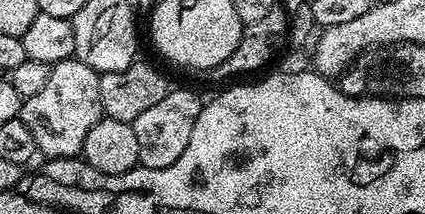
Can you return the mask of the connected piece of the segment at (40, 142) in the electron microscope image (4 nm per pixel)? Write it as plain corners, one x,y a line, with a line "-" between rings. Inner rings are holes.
75,56
70,57
51,66
49,83
45,83
37,95
24,100
18,118
25,123
36,150
44,158
78,158
82,154
89,127
93,127
93,123
97,123
103,116
101,94
97,88
99,75
93,67
81,63

